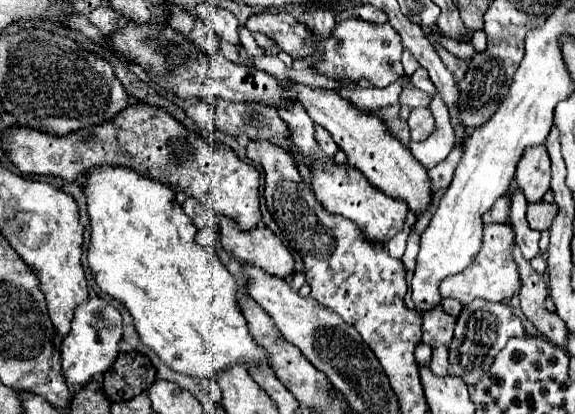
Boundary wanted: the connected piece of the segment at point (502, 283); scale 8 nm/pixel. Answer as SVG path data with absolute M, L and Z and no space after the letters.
M487 224L483 230L483 248L481 252L475 256L475 262L451 276L445 278L439 286L439 290L443 290L445 298L455 298L461 304L471 304L475 298L487 298L489 302L507 302L513 296L519 294L521 288L521 276L519 276L519 268L513 260L513 246L515 246L515 230L509 224Z

